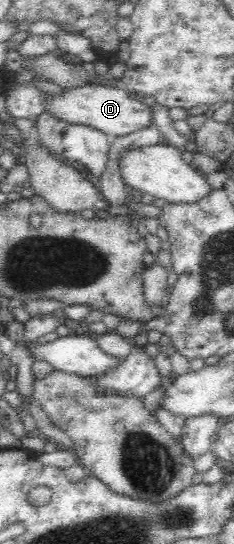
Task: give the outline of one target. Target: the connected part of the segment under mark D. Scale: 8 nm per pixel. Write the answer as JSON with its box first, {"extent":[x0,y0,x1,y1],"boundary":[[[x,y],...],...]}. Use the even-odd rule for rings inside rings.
{"extent":[49,86,156,137],"boundary":[[[81,86],[81,88],[69,89],[65,94],[55,95],[49,110],[55,115],[61,115],[73,123],[89,123],[108,135],[119,137],[131,133],[156,128],[155,112],[150,107],[149,101],[140,102],[134,96],[129,95],[127,89],[113,88],[108,86]]]}

